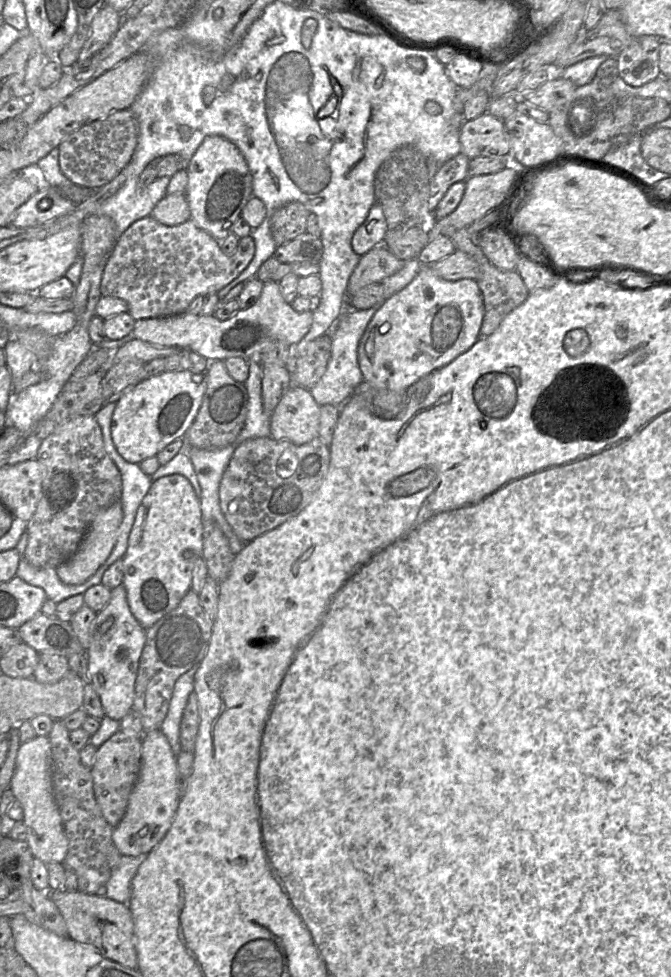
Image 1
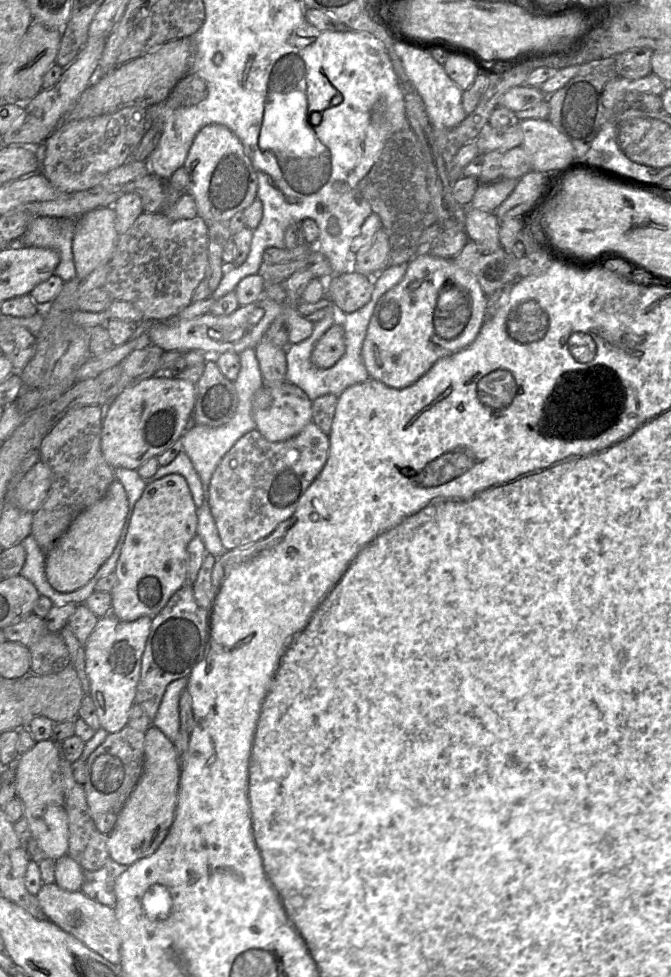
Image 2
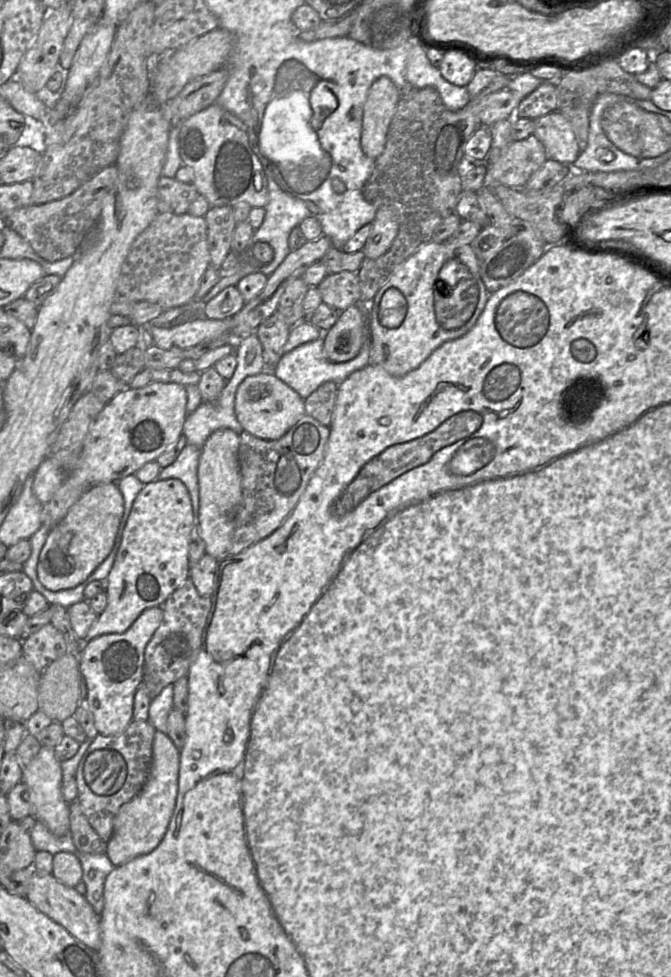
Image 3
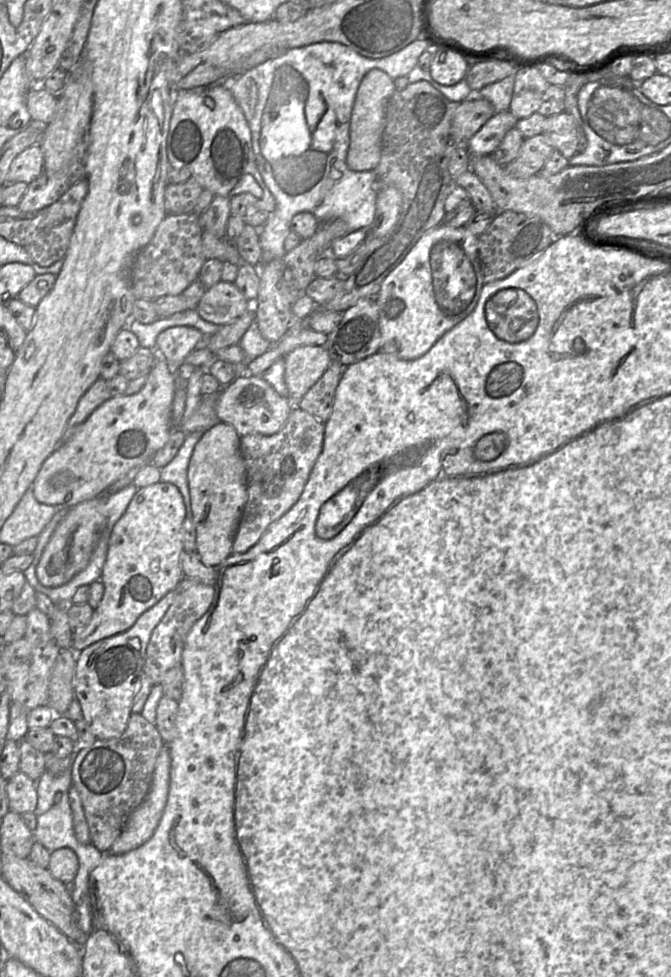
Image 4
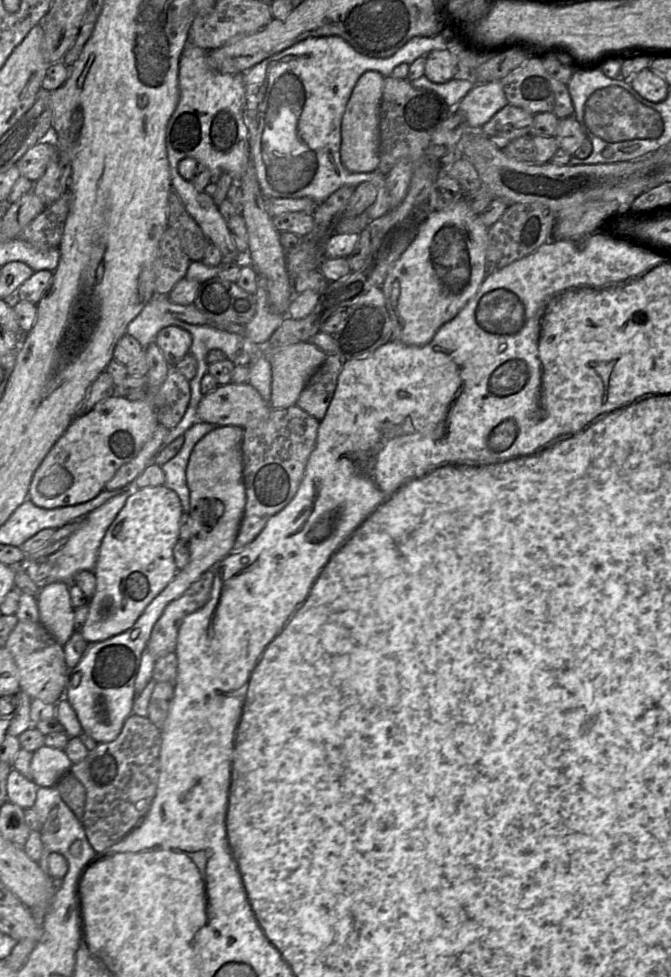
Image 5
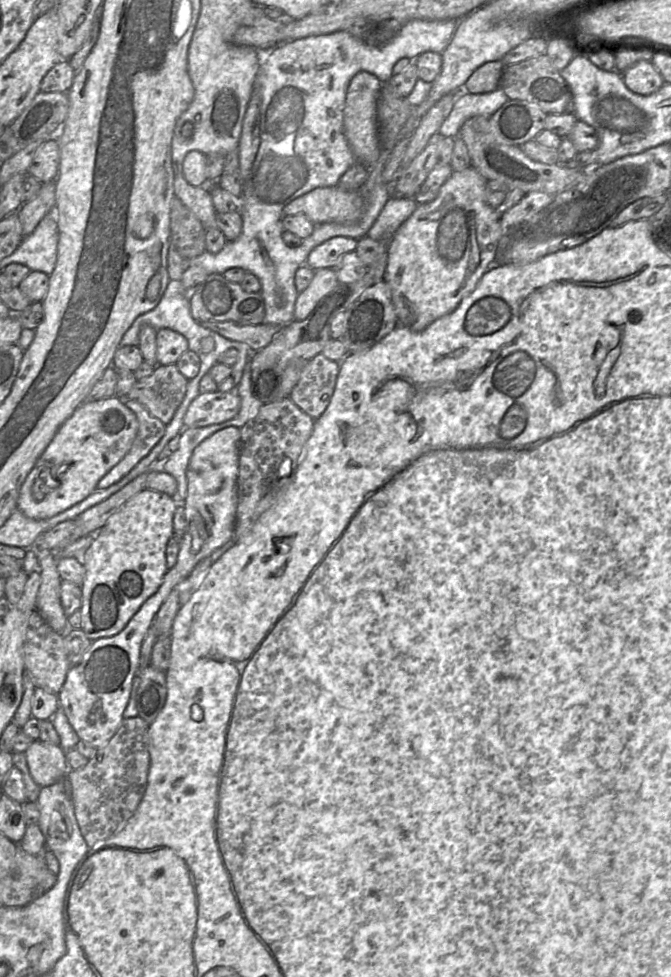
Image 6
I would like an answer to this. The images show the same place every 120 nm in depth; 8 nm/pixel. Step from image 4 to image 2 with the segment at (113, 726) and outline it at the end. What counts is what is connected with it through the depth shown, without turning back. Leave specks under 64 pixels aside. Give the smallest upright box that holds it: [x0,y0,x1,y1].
[84,612,152,733]

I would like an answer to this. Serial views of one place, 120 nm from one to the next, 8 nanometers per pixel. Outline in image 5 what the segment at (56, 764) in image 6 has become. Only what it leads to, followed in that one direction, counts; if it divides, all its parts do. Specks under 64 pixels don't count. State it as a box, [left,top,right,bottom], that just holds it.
[33,745,72,787]

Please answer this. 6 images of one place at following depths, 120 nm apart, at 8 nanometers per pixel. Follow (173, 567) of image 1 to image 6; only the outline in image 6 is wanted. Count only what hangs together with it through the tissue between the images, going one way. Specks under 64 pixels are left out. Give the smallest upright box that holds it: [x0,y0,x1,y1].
[81,489,176,640]

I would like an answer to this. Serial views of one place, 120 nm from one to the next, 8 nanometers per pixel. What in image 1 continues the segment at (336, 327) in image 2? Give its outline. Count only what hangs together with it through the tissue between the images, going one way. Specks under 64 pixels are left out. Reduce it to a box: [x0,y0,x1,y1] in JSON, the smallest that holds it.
[290,334,332,390]

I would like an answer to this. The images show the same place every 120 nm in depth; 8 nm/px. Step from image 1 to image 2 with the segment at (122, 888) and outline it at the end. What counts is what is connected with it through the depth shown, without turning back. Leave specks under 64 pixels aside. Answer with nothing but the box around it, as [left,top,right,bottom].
[87,859,126,908]

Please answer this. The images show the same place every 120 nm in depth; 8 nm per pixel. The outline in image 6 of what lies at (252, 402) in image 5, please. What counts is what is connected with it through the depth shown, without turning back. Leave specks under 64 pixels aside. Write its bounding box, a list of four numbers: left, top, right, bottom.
[183,385,240,428]

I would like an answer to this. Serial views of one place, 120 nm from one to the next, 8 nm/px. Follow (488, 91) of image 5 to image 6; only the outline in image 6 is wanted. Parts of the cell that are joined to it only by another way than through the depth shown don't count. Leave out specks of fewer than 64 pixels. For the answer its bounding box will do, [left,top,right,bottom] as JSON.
[437,87,509,138]

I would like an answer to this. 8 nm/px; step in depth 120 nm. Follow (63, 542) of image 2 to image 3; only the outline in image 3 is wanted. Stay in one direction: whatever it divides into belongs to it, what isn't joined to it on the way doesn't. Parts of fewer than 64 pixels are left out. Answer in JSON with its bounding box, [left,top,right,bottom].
[37,483,124,591]

